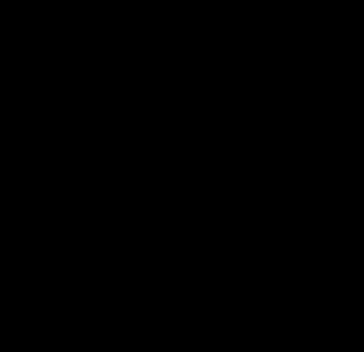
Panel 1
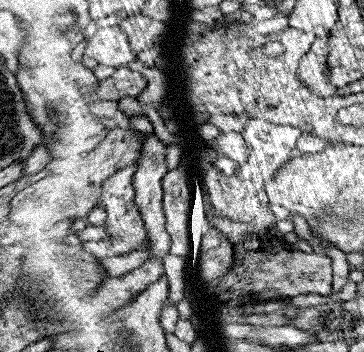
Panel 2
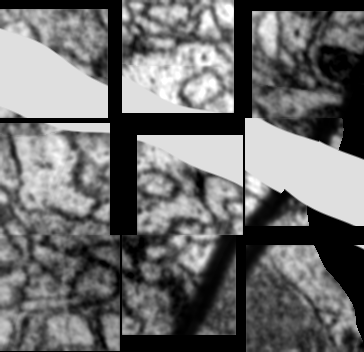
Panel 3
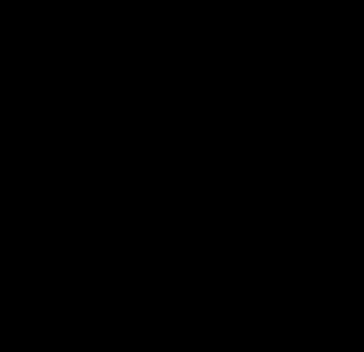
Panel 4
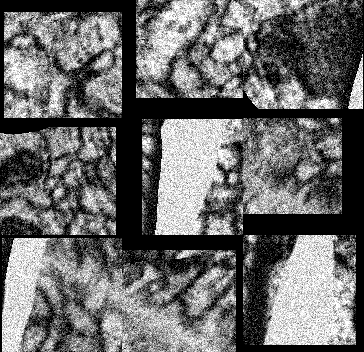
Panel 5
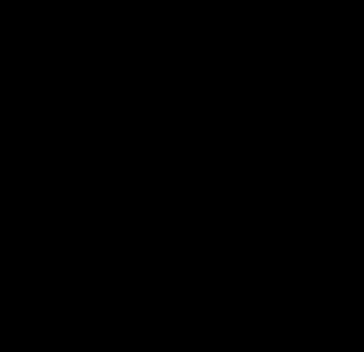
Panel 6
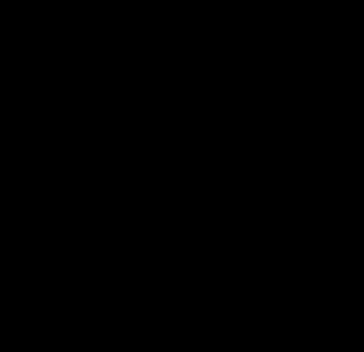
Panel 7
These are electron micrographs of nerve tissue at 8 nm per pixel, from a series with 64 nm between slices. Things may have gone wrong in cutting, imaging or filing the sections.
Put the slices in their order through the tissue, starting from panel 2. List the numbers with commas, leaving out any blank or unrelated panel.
2, 5, 3

